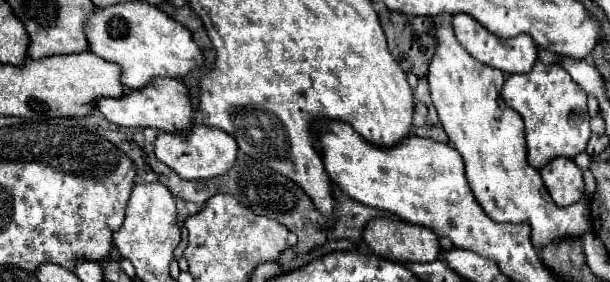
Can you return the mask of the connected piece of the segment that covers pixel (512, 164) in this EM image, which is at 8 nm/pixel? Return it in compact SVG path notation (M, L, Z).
M437 23L435 27L437 49L429 63L427 81L439 121L449 141L465 161L465 175L477 203L493 217L493 221L529 223L533 245L537 249L567 237L581 239L591 229L589 199L583 197L569 207L557 207L551 201L539 171L531 169L527 163L523 121L519 113L503 105L499 95L505 75L499 73L499 69L491 69L489 65L475 61L475 57L471 57L471 53L459 45L449 23Z

